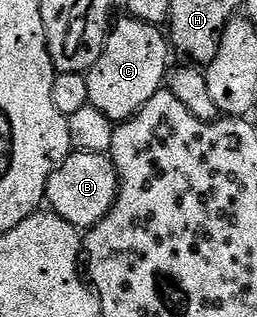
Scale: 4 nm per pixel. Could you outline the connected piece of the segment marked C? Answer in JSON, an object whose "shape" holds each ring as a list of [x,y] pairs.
{"shape":[[[116,18],[112,22],[110,31],[107,32],[107,40],[101,57],[97,57],[95,64],[85,73],[89,81],[90,106],[101,109],[101,113],[105,113],[105,117],[109,117],[111,122],[116,125],[134,117],[141,109],[141,105],[145,105],[145,101],[149,101],[149,97],[164,90],[169,64],[172,62],[170,59],[171,55],[173,56],[173,48],[168,36],[164,32],[162,35],[159,31],[162,30],[156,24],[146,23],[140,19]]]}

